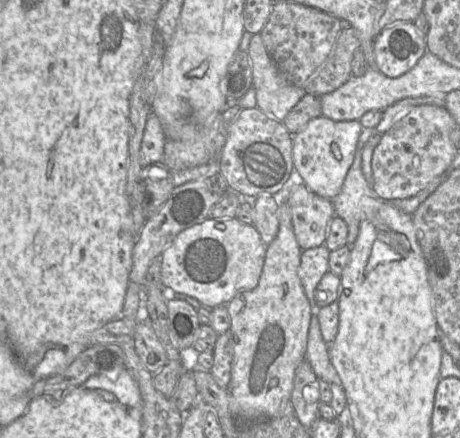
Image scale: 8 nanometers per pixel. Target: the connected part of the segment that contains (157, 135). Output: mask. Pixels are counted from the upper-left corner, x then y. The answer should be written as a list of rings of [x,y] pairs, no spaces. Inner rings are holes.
[[[150,113],[146,120],[140,148],[139,163],[142,168],[156,162],[163,162],[165,142],[166,137],[159,119]]]

